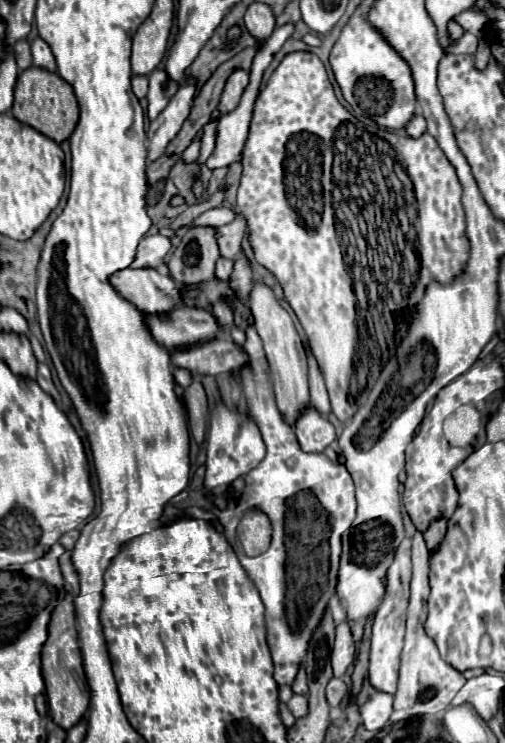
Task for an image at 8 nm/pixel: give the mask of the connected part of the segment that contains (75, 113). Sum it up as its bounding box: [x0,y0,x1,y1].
[11,65,79,143]

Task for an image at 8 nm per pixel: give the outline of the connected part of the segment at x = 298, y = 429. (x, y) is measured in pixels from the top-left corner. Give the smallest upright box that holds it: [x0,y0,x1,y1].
[295,405,335,453]

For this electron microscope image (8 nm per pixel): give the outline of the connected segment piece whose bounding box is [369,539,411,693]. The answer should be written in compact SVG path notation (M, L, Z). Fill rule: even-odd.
M405 539L395 551L395 561L387 571L387 595L381 601L371 633L371 655L369 655L369 681L375 689L385 693L395 693L399 675L399 655L405 637L405 615L409 605L409 581L411 581L411 541Z

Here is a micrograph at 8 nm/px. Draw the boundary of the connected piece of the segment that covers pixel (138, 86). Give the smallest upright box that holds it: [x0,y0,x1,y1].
[131,75,147,99]

